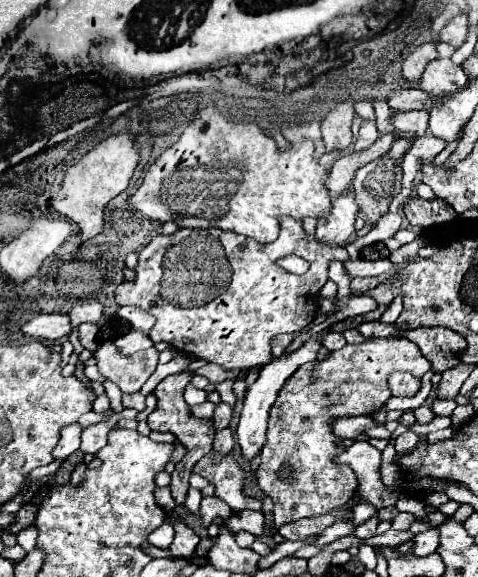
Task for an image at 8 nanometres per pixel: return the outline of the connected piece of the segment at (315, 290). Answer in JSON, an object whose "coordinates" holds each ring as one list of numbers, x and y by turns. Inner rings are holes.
{"coordinates":[[282,217,282,233,274,243,260,245,258,241,220,229,178,229,174,235,158,235,138,255,136,279,124,281,116,289,118,305,134,305,156,317,150,339,154,343,166,341,176,351,194,355,196,359,208,359,220,363,224,369,236,371,260,371,272,361,270,339,278,331,302,331,308,327,320,309,320,289,328,281,328,267,332,261,346,261,348,251,344,247,330,249,318,243,314,237,306,237,302,221],[286,255,300,255,310,263,310,269,302,275,292,275,276,261]]}

